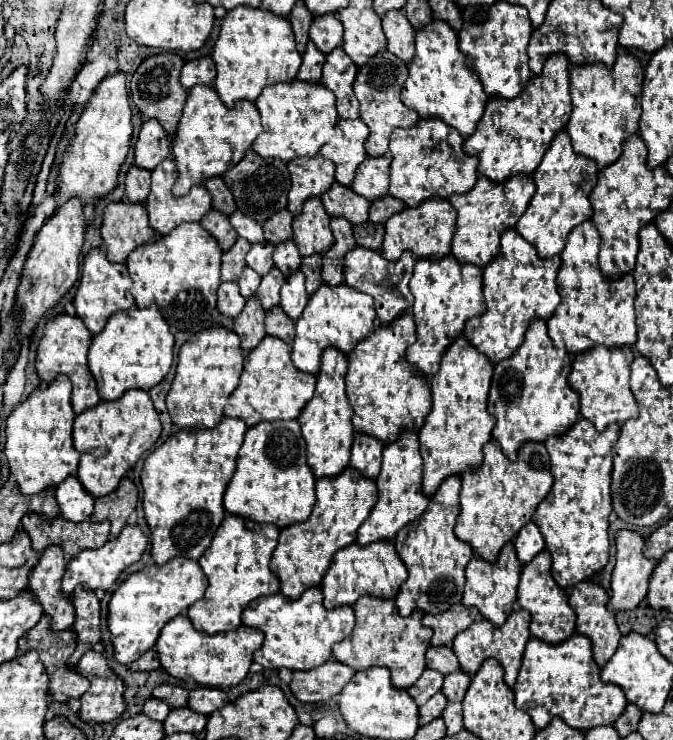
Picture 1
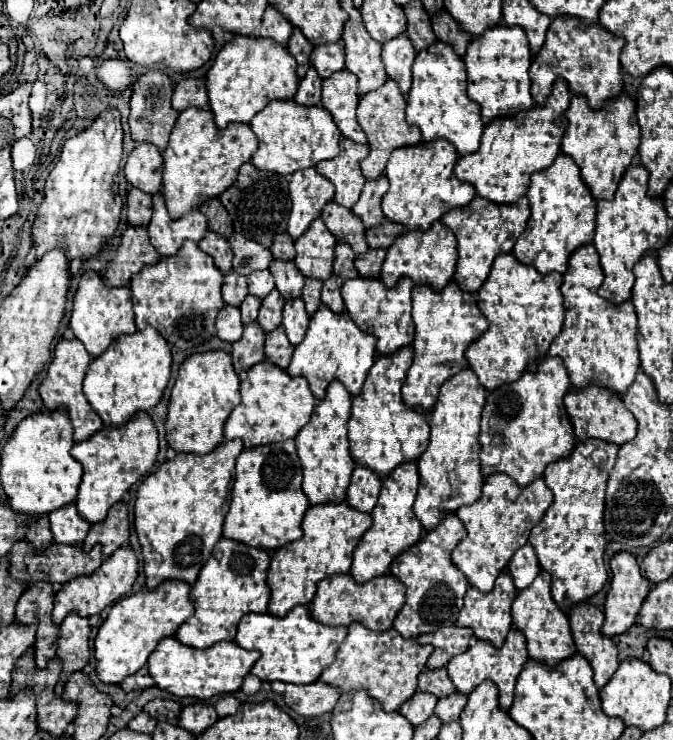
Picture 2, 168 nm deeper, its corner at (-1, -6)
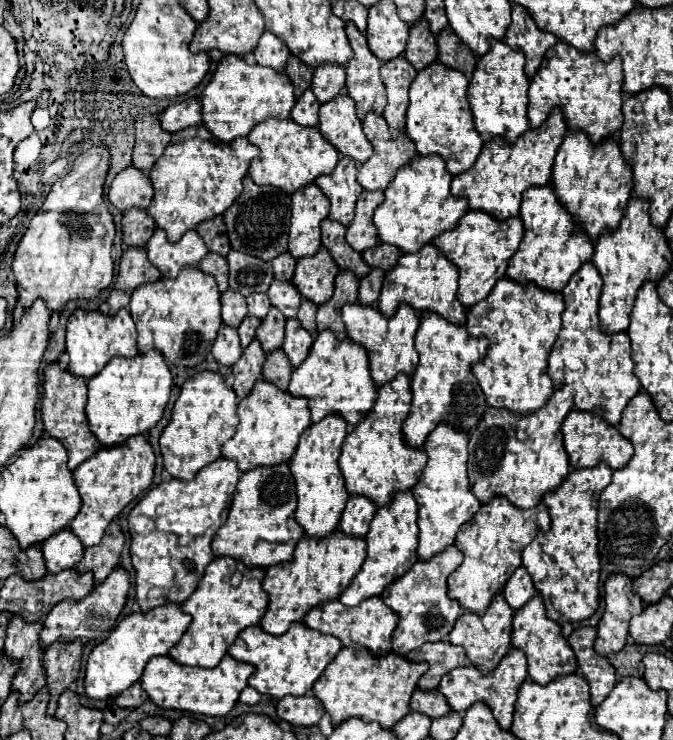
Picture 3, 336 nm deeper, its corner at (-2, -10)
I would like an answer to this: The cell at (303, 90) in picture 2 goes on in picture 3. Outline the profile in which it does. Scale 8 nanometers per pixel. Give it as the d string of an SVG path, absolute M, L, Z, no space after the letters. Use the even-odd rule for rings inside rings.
M307 89L295 103L293 111L291 111L291 119L303 127L313 127L319 123L319 101L315 99L315 93L311 89Z

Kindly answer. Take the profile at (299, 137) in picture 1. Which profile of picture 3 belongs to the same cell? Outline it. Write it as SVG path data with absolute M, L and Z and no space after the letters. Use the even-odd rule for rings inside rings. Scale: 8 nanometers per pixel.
M267 119L257 123L247 139L261 149L249 165L249 177L257 185L273 185L287 193L313 183L321 173L331 173L339 161L339 153L323 139L323 133L317 127L299 127L293 119Z

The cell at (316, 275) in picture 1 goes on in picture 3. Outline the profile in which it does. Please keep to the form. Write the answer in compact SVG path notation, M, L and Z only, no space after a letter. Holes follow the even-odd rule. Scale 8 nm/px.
M303 299L301 307L299 307L299 313L297 313L297 319L301 321L301 325L309 331L309 333L315 333L315 315L317 315L317 305L311 303L309 299Z

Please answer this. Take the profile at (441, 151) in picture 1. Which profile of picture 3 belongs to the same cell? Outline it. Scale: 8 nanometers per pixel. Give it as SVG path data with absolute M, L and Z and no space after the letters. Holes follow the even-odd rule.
M417 155L411 163L403 165L385 189L385 201L373 215L379 239L405 253L415 253L425 243L433 241L441 231L455 227L455 223L469 211L469 203L463 197L451 195L451 179L453 175L447 175L447 167L439 155Z

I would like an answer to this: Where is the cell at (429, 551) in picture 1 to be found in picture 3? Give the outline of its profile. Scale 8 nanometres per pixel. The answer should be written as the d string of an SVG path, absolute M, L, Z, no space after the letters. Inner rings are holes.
M457 545L445 547L443 553L433 555L427 561L417 561L405 575L401 575L399 579L385 587L381 599L399 615L397 629L393 631L395 653L407 655L409 651L419 649L427 641L435 643L447 639L457 617L463 613L463 607L459 607L455 599L447 595L447 577L461 565L461 561L463 553L457 549Z

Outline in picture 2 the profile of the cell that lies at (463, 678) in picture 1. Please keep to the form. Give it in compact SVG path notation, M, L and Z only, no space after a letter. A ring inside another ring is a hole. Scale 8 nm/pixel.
M450 695L446 699L438 699L438 705L436 705L436 717L442 721L442 723L450 723L450 721L458 721L464 705L466 705L468 697L466 695Z

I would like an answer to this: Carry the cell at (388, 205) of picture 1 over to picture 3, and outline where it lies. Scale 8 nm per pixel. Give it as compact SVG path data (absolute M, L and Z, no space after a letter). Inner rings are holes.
M377 243L375 247L363 251L361 255L363 255L363 259L369 263L369 267L379 267L379 269L389 271L391 267L395 267L401 251L399 251L397 247L387 245L387 243Z

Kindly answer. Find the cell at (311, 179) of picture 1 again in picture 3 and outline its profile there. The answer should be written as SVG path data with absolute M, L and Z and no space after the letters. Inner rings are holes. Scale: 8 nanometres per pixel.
M309 183L291 195L291 227L289 227L289 253L299 259L313 255L321 245L319 223L329 215L327 197L323 191Z

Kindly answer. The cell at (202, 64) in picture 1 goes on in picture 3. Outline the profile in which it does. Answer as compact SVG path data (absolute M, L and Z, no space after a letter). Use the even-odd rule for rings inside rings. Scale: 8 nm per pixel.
M183 99L165 109L161 115L161 127L169 133L181 131L185 127L195 127L201 123L201 101L199 99Z

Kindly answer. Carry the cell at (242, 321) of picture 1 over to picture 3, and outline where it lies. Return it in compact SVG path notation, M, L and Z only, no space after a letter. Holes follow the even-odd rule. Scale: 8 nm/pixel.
M253 339L243 349L243 355L239 357L239 361L233 367L233 375L235 375L233 389L239 399L243 399L253 389L253 383L261 379L261 369L265 363L265 353L261 349L263 349L261 343L257 339Z

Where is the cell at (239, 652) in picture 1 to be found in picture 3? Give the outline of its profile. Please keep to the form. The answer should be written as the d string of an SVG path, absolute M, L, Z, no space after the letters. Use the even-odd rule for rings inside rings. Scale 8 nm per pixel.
M163 655L147 663L145 673L141 677L141 685L147 691L147 695L163 709L181 709L181 711L191 711L201 715L223 717L237 703L237 697L247 687L247 679L251 677L253 671L255 667L251 667L251 663L239 663L229 655L225 655L221 663L213 669L187 667L187 665L175 663L169 655Z

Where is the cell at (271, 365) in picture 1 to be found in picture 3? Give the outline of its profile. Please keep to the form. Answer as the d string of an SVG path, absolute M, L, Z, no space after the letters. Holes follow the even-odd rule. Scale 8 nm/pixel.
M265 379L257 381L253 391L245 399L241 399L237 413L237 431L221 449L221 453L227 459L235 459L241 471L249 471L259 465L275 465L281 461L289 461L297 449L301 433L311 425L307 399L289 395L287 391L281 391Z

